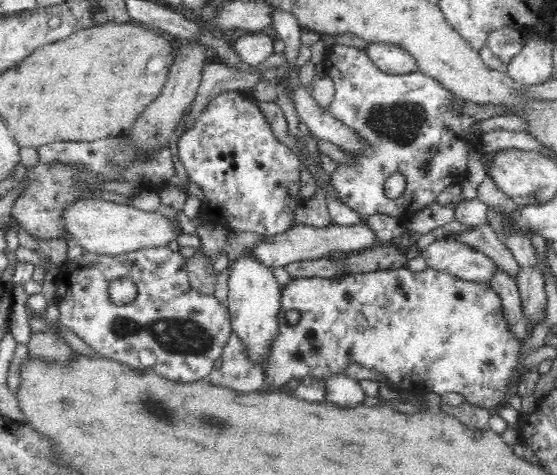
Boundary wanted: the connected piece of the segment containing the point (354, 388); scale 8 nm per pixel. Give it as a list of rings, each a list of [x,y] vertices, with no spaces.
[[[344,371],[332,373],[324,377],[324,390],[326,402],[338,405],[339,407],[354,408],[362,404],[365,399],[364,391],[359,382],[350,378]]]

